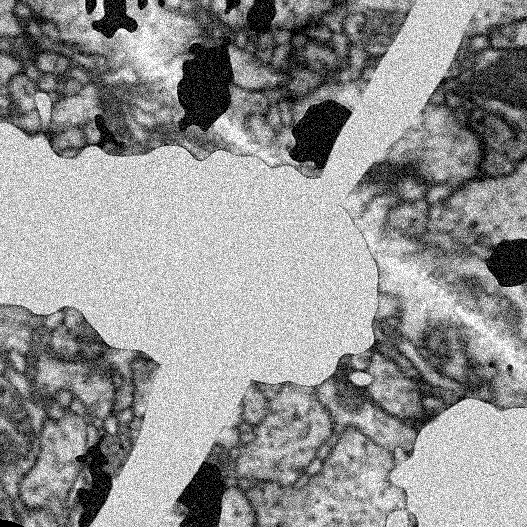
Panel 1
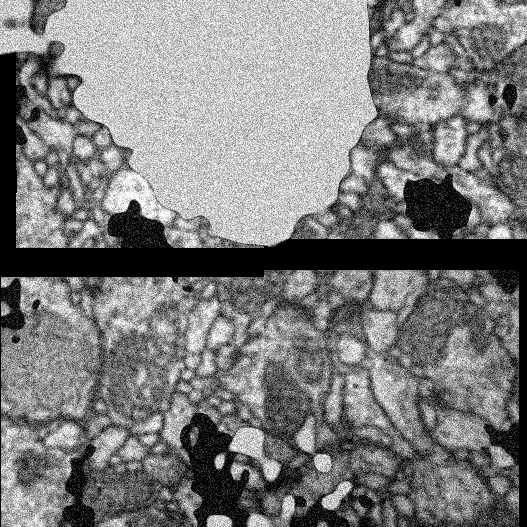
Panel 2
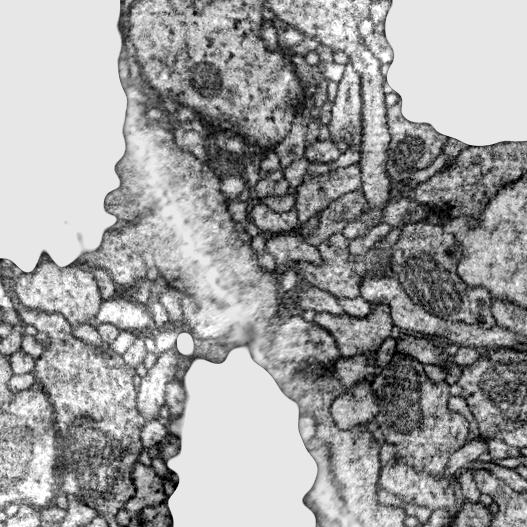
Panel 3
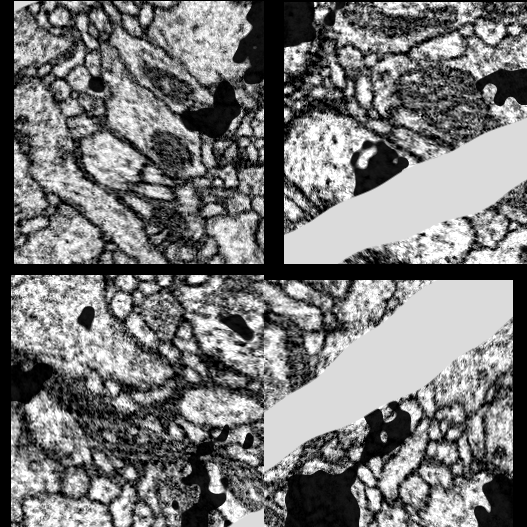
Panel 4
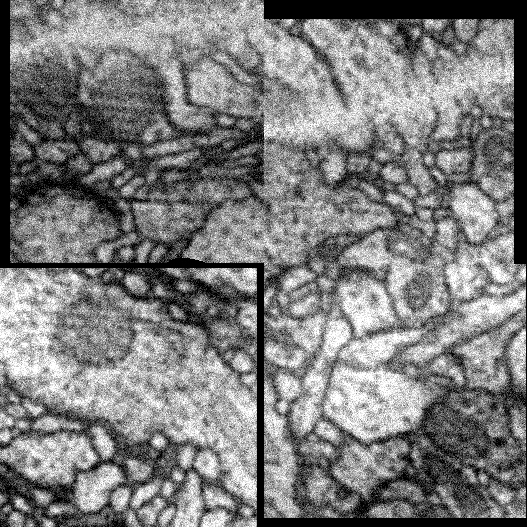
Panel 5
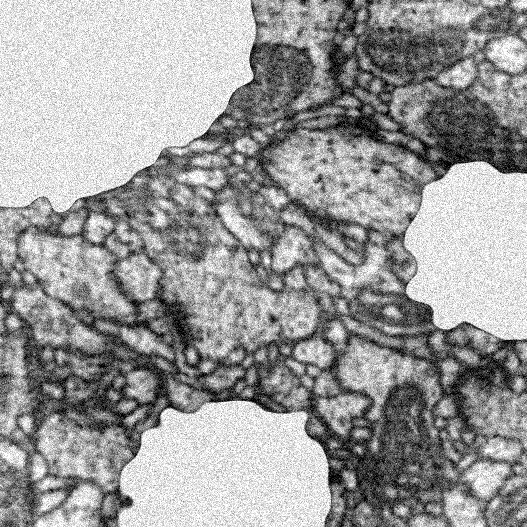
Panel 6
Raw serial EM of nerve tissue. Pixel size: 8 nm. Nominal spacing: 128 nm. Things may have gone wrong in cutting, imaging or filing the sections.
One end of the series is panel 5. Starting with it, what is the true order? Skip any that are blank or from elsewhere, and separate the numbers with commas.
5, 3, 2, 1, 4, 6

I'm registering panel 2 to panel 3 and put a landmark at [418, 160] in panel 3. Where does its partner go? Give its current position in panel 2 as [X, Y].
[499, 60]

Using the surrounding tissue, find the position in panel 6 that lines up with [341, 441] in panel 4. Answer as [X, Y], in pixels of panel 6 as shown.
[84, 400]

